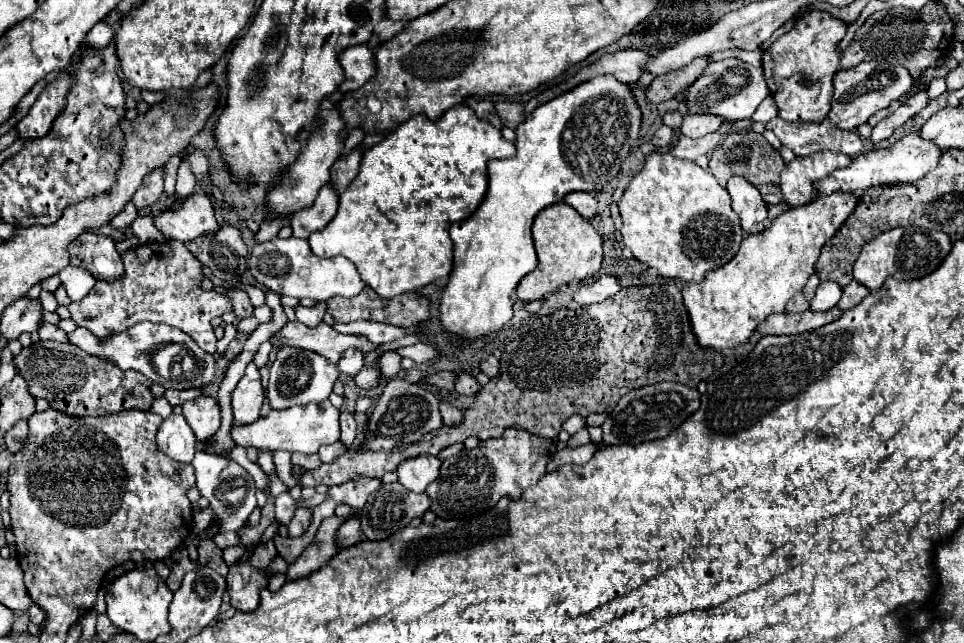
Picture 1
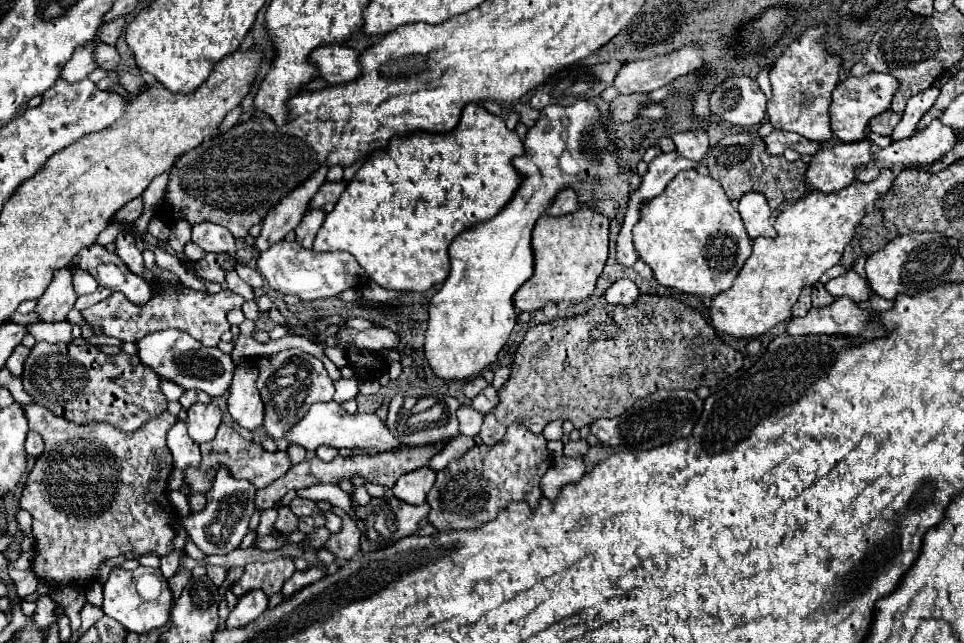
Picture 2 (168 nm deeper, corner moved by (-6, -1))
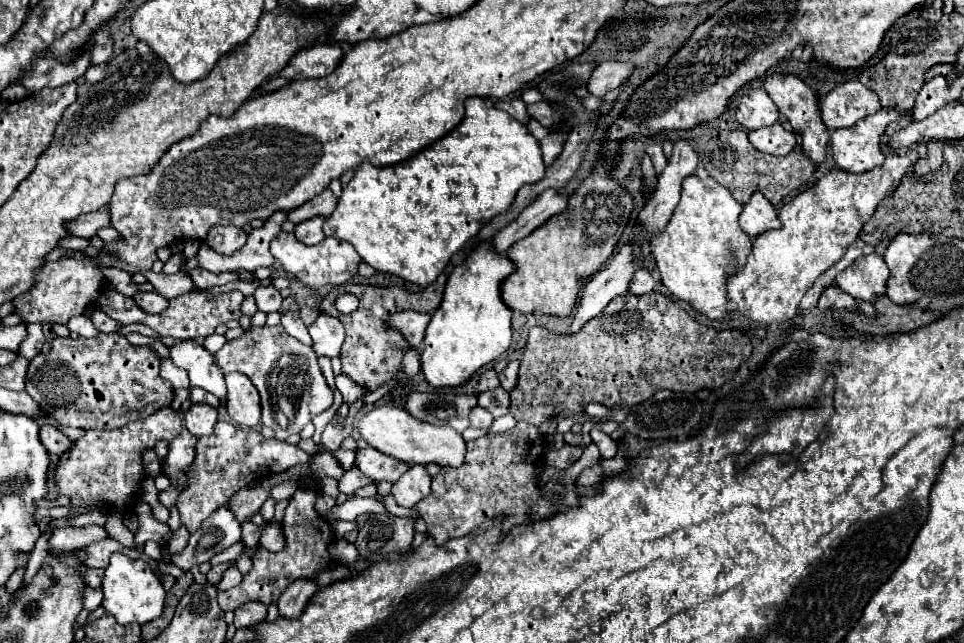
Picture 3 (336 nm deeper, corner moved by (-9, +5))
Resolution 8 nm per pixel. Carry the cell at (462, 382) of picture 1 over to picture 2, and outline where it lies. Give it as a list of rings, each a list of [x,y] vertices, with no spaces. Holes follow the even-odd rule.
[[[488,385],[486,389],[482,389],[482,393],[478,393],[474,399],[472,399],[472,407],[480,413],[488,413],[496,407],[498,403],[498,393],[492,385]]]

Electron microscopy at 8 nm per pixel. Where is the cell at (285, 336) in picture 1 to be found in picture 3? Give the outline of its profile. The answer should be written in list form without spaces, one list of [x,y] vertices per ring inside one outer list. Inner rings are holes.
[[[401,311],[397,315],[393,315],[387,323],[395,329],[399,329],[405,339],[409,339],[409,343],[413,347],[419,347],[423,337],[425,337],[425,329],[427,323],[431,321],[431,315],[427,313],[417,313],[417,311]]]

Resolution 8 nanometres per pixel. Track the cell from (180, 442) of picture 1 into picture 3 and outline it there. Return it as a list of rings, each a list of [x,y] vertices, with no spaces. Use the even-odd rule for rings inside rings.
[[[183,429],[171,443],[169,443],[169,453],[167,457],[161,461],[163,469],[161,473],[169,477],[171,485],[173,487],[189,487],[187,485],[187,475],[185,471],[191,467],[193,459],[195,459],[195,443],[197,439],[187,431]]]

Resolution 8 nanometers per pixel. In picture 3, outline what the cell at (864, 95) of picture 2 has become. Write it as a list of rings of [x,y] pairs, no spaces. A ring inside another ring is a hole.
[[[847,81],[819,101],[821,121],[827,129],[853,127],[857,121],[877,113],[879,109],[879,97],[859,81]]]

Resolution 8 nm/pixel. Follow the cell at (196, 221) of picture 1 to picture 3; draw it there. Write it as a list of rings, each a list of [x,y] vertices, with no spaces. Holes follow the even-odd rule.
[[[213,227],[209,231],[209,237],[205,239],[205,245],[209,245],[211,249],[223,253],[223,255],[231,255],[237,249],[241,249],[247,243],[247,233],[241,227]]]

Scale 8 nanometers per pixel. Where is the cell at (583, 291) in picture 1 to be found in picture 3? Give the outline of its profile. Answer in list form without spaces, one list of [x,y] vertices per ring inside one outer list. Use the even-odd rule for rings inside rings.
[[[643,267],[643,269],[639,269],[635,275],[633,275],[633,279],[631,279],[631,283],[629,283],[629,291],[631,293],[635,293],[635,295],[645,295],[645,293],[651,293],[653,289],[655,289],[655,285],[657,285],[657,281],[651,277],[651,273]]]

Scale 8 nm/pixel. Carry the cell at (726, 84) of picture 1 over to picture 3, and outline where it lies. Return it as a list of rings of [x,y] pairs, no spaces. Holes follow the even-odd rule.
[[[747,89],[739,97],[735,111],[737,121],[749,131],[769,127],[779,121],[779,109],[773,99],[765,93],[765,89]]]

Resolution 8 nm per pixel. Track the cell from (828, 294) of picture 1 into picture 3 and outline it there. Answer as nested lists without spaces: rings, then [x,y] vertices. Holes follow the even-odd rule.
[[[871,253],[859,257],[853,265],[845,267],[835,277],[835,283],[857,301],[875,303],[877,297],[885,295],[885,285],[889,275],[891,271],[887,263],[883,263],[883,257]]]

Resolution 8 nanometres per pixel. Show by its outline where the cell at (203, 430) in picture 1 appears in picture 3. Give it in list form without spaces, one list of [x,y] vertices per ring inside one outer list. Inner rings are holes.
[[[193,403],[191,409],[187,411],[187,429],[195,437],[211,435],[213,427],[217,423],[217,409],[209,407],[205,403]]]

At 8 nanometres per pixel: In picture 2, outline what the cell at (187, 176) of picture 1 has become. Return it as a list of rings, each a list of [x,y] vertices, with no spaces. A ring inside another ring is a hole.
[[[178,219],[178,223],[172,225],[172,233],[170,233],[170,247],[176,251],[176,253],[182,253],[184,245],[190,241],[190,223],[186,219]]]

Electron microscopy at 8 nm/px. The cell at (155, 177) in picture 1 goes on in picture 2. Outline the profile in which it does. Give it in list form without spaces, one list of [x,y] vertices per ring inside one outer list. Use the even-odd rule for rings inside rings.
[[[138,197],[138,199],[126,203],[126,205],[114,215],[114,219],[116,219],[116,221],[124,221],[124,223],[128,223],[128,221],[132,223],[132,221],[136,221],[142,213],[144,213],[144,205],[142,205],[142,197]]]

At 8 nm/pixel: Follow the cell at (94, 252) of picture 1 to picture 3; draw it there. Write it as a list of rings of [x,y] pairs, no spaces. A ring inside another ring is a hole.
[[[137,293],[133,299],[145,313],[161,313],[169,307],[169,301],[159,293]]]

